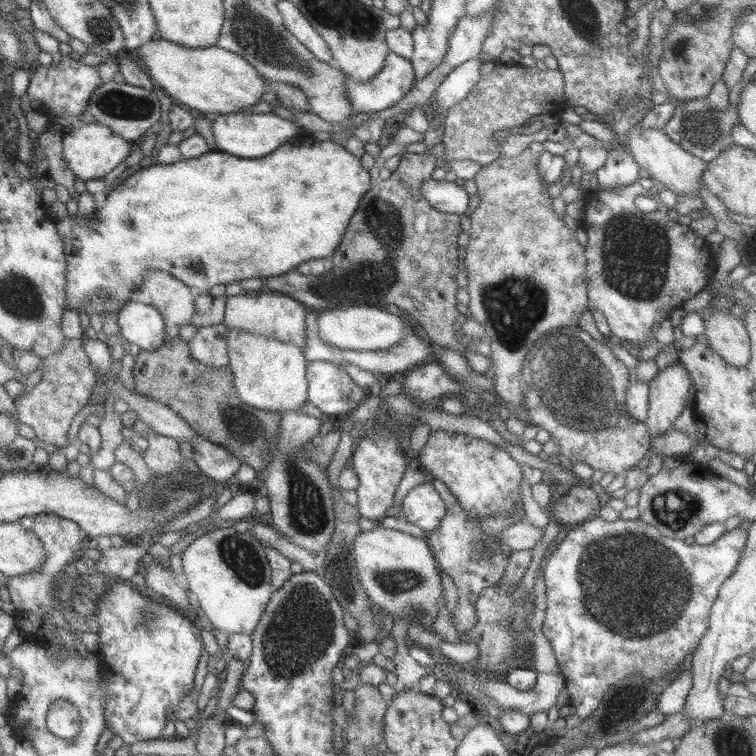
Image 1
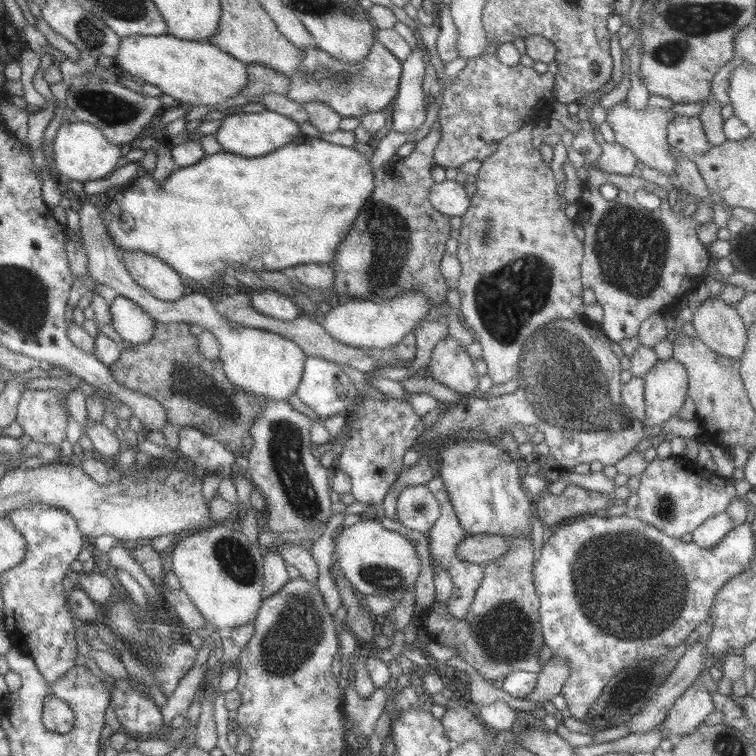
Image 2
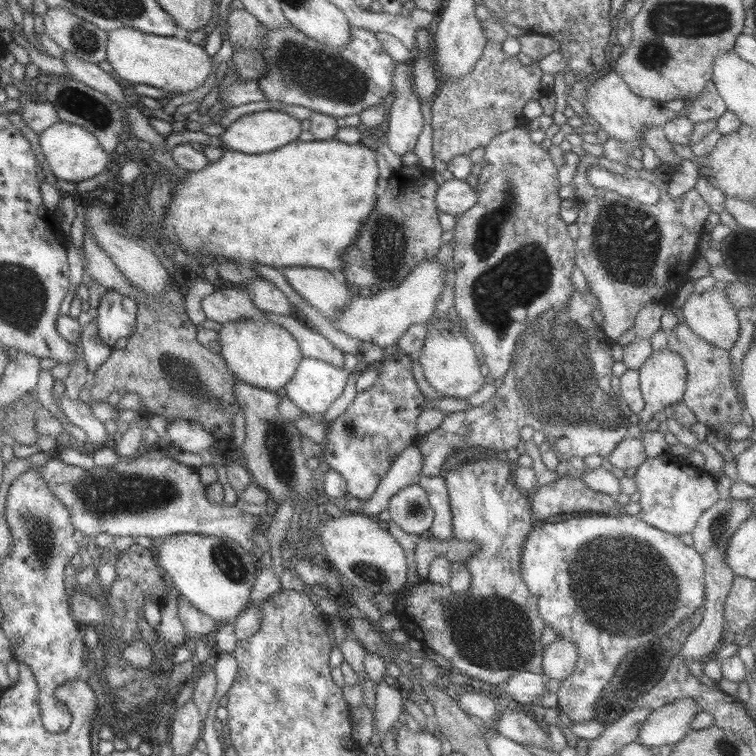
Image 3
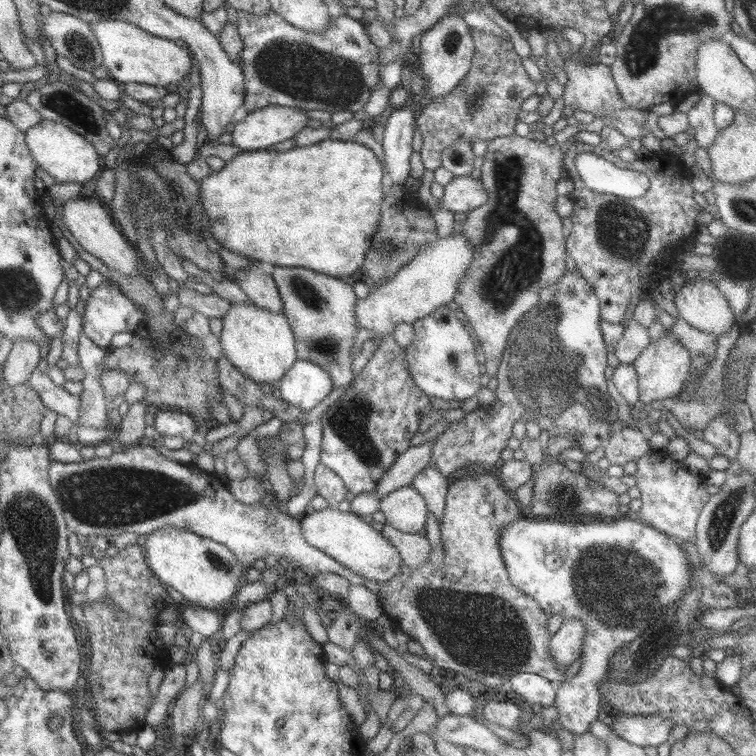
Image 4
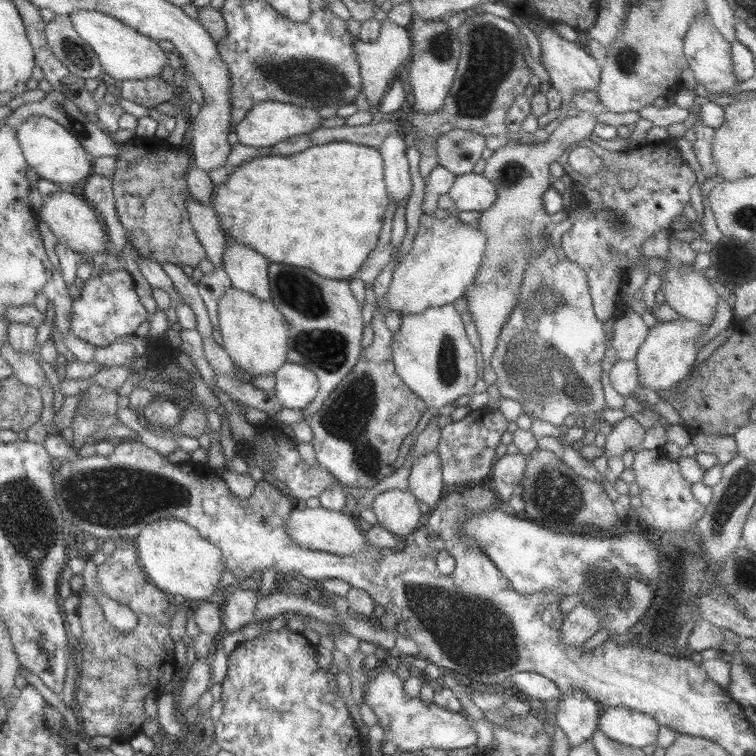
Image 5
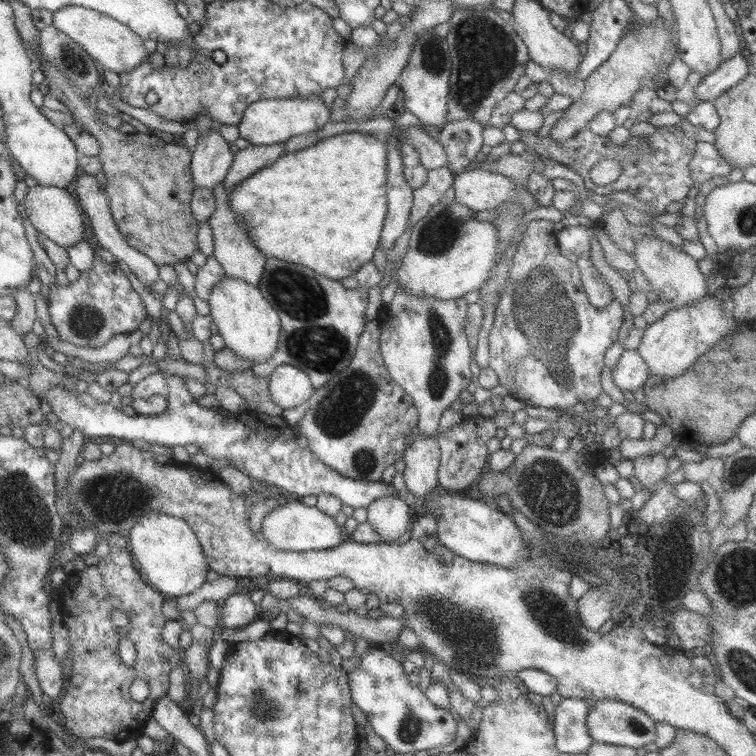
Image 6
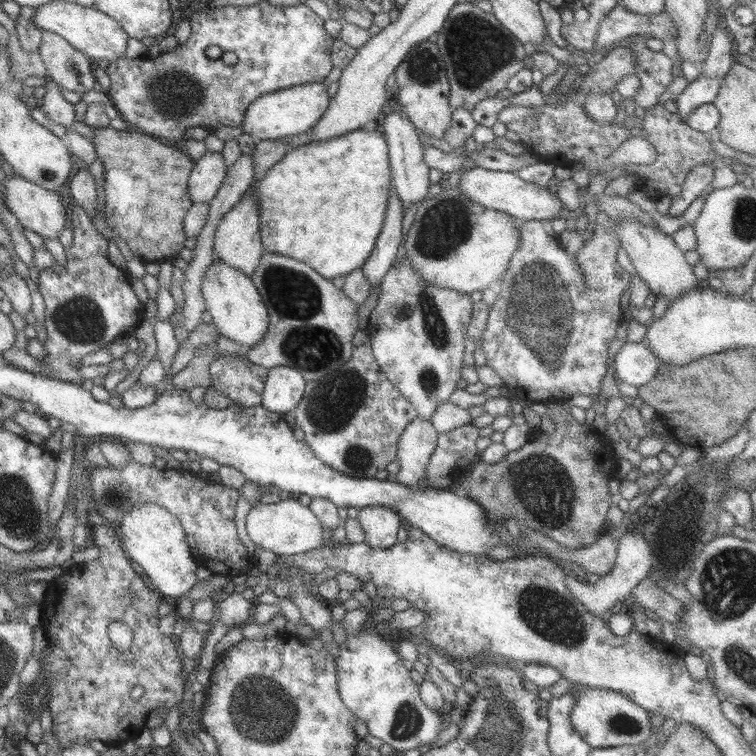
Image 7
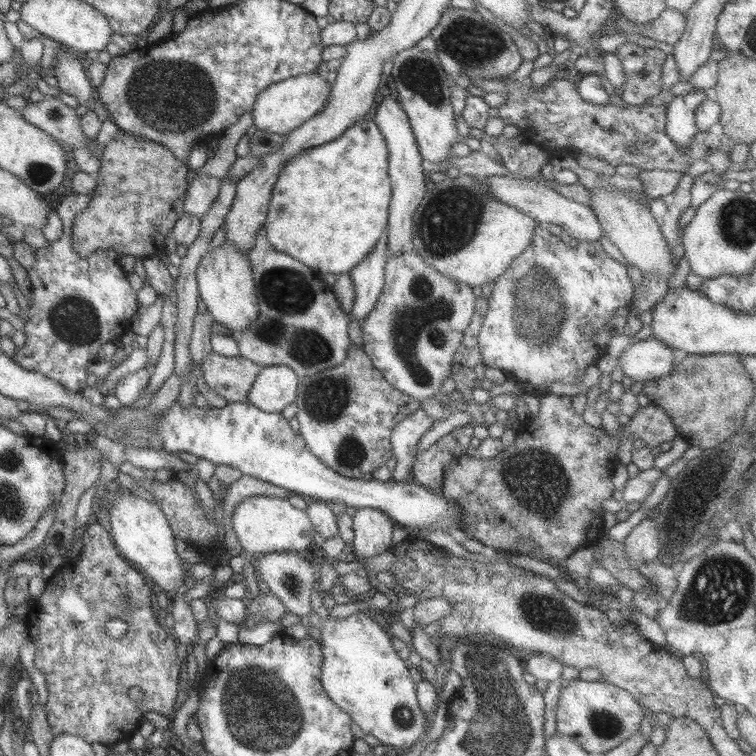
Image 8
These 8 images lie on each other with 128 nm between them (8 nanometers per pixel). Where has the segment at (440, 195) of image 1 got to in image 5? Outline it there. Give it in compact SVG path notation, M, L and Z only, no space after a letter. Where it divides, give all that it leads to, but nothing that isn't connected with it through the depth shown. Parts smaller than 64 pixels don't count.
M473 173L455 175L447 194L455 212L481 212L496 199L495 187L483 175Z

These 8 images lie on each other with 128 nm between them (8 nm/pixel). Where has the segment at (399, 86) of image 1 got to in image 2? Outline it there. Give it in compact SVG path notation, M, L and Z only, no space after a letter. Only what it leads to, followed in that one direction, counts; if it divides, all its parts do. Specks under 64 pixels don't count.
M377 41L371 43L367 55L359 63L347 63L333 59L316 47L305 47L303 55L297 63L297 72L288 78L289 85L285 89L285 98L291 102L305 105L311 100L325 104L339 116L360 117L365 113L382 111L395 99L401 75L401 62Z

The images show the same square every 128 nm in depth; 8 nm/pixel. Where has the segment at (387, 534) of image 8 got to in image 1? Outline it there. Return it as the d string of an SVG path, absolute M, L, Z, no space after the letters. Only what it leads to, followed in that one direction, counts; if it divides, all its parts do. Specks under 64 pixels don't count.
M429 479L413 486L403 495L400 509L407 522L417 526L425 534L437 528L441 517L445 514L445 504L437 494L437 490L429 483Z

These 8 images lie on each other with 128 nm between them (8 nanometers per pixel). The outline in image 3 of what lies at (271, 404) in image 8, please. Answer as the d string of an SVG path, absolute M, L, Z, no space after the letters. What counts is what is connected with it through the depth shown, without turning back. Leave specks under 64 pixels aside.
M302 358L283 389L285 396L301 413L322 416L341 395L347 375L345 370L314 359Z

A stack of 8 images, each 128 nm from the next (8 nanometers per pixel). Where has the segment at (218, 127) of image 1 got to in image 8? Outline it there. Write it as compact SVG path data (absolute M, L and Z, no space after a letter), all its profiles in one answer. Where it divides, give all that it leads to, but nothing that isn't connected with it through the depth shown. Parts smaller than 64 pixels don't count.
M323 72L297 75L267 85L257 96L251 108L251 122L256 130L279 136L287 135L302 122L311 118L327 100L330 85Z

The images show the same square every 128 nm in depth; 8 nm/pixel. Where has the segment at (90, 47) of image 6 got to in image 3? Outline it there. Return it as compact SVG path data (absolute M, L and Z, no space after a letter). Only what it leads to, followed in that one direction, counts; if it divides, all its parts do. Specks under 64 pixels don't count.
M117 27L107 31L105 62L109 62L117 78L134 85L147 85L162 90L185 94L201 86L209 74L218 82L221 66L212 63L211 56L203 50L202 44L192 44L180 34L161 36L145 34L133 27Z

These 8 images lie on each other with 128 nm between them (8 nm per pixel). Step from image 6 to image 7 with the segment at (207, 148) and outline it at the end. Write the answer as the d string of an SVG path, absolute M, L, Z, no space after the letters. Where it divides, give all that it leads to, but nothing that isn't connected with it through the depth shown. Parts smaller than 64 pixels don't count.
M205 150L200 158L194 160L187 179L187 194L192 204L209 202L227 172L227 166L221 158L221 152Z

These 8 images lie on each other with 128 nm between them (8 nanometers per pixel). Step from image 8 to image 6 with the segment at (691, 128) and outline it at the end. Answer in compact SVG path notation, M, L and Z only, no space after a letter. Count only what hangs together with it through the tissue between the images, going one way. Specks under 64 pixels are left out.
M744 49L737 50L731 58L719 64L717 69L705 73L697 86L692 88L693 98L700 102L709 102L721 92L731 88L737 81L750 72L749 57Z

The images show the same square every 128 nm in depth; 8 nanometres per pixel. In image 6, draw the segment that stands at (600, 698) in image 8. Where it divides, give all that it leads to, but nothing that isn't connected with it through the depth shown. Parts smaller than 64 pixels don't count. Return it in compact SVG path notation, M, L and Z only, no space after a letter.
M613 699L589 702L589 711L585 715L585 728L587 728L592 742L605 742L605 744L634 749L642 748L645 744L653 742L655 723L645 713L633 708L633 706Z

